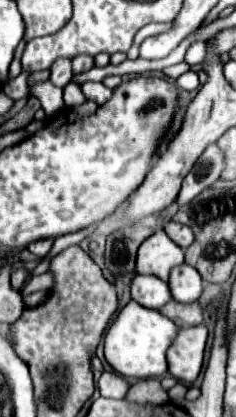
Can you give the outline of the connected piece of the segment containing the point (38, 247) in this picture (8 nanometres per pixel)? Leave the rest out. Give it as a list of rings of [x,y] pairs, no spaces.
[[[46,238],[46,240],[38,240],[38,242],[30,242],[28,250],[30,250],[32,254],[36,254],[38,258],[44,258],[44,256],[50,252],[52,244],[54,244],[54,240],[52,240],[52,238]]]

